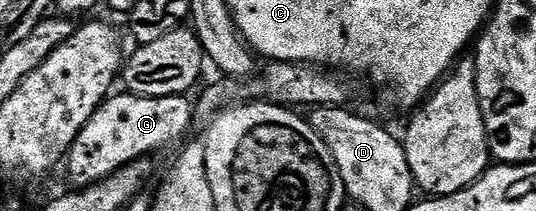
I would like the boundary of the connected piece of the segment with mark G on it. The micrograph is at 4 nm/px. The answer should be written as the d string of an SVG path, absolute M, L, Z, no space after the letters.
M127 92L113 93L101 102L100 107L81 128L80 135L66 155L68 178L73 187L101 182L115 170L131 162L147 159L148 154L176 142L183 136L188 124L194 120L194 106L183 94L174 96L138 96Z

